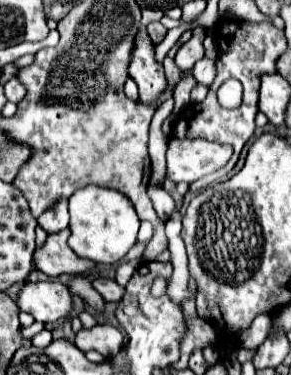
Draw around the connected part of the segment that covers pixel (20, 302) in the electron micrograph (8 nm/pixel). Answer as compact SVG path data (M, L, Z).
M26 282L16 296L16 306L36 322L54 322L70 312L72 298L62 282Z

